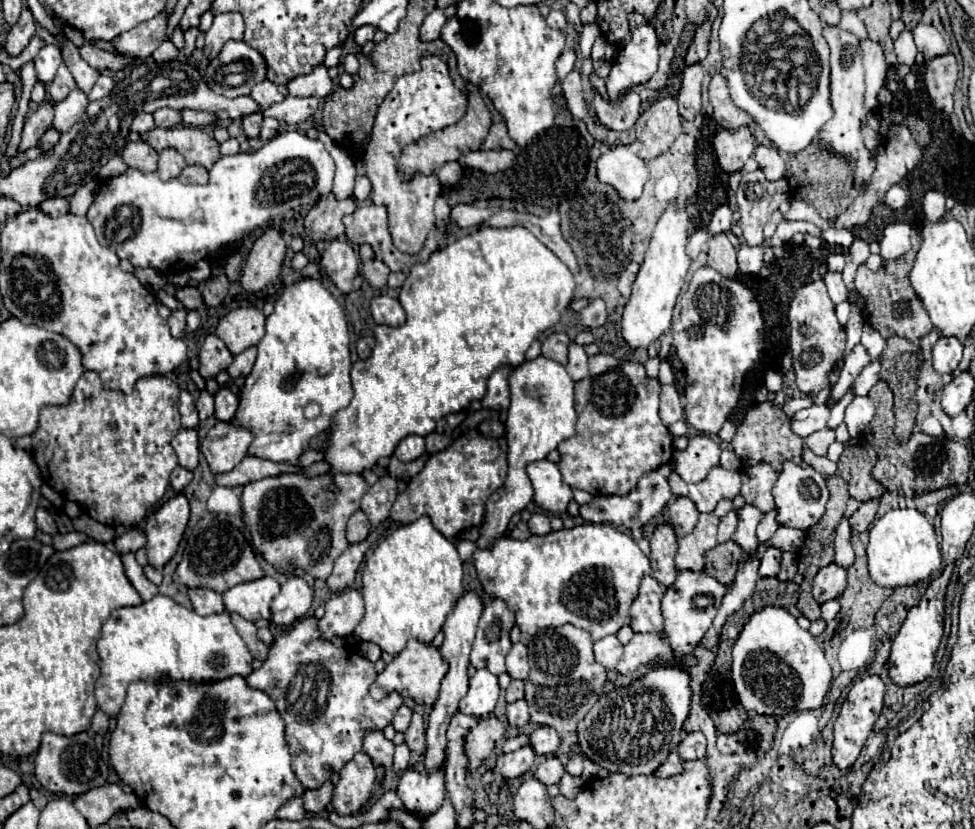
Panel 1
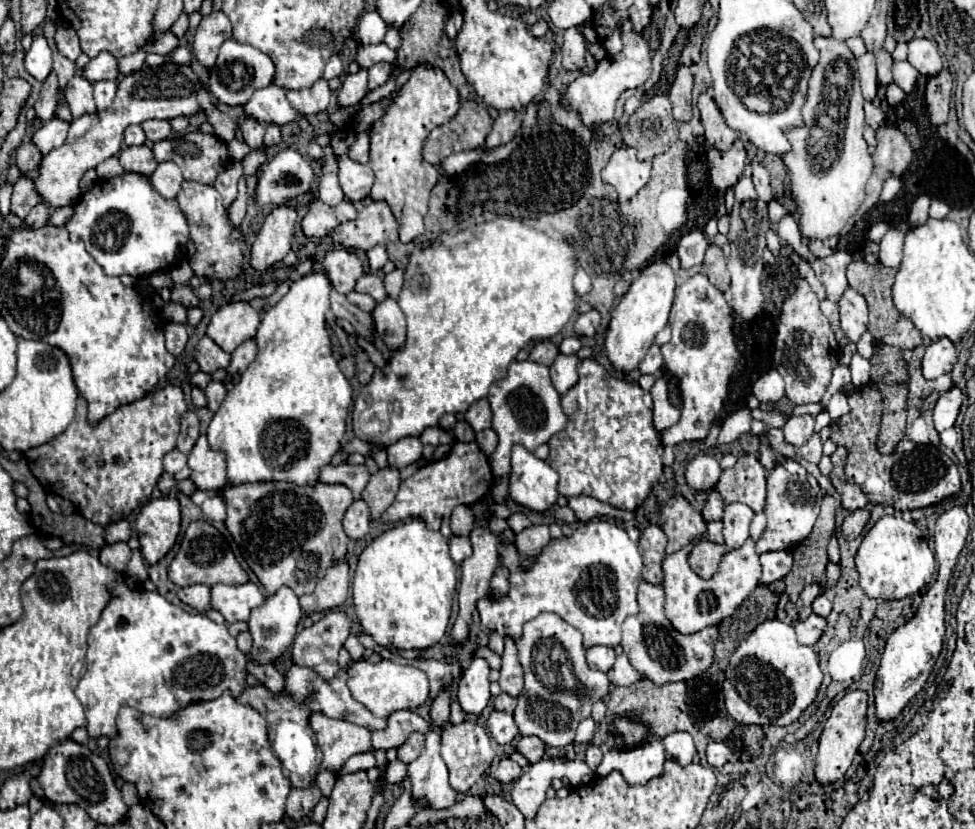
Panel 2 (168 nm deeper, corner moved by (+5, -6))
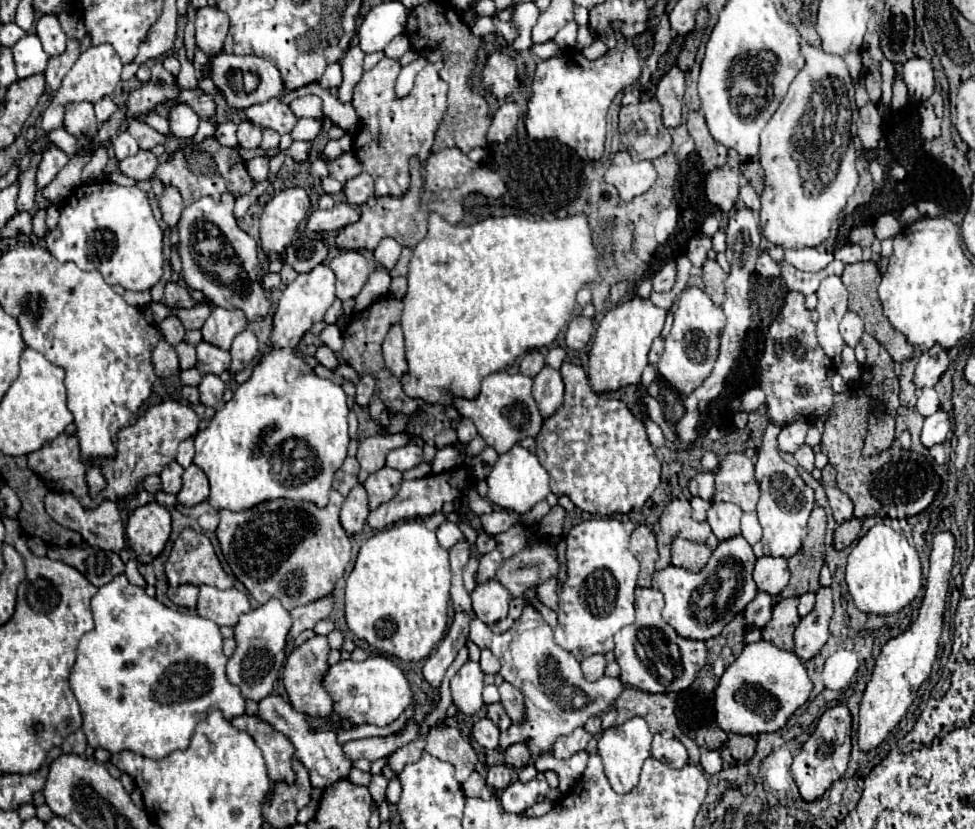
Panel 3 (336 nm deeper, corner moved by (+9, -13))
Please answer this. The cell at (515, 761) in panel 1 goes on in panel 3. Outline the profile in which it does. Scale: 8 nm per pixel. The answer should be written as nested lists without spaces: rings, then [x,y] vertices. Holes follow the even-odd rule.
[[[500,765],[500,767],[490,767],[488,769],[488,777],[486,777],[486,783],[490,787],[494,787],[496,791],[502,791],[510,785],[512,781],[512,769],[508,765]]]

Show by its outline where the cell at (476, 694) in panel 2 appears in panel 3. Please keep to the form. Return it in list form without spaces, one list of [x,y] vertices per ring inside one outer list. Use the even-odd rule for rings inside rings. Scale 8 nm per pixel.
[[[466,661],[462,669],[454,675],[450,681],[452,689],[452,699],[454,705],[458,707],[460,713],[464,715],[474,715],[482,709],[482,689],[484,689],[484,673],[480,669],[480,663]]]

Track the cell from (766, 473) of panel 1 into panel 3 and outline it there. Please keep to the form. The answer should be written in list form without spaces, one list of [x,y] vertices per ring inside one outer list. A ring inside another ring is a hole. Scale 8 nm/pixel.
[[[730,453],[716,471],[714,501],[736,503],[742,511],[754,513],[760,487],[754,477],[754,463],[744,453]]]

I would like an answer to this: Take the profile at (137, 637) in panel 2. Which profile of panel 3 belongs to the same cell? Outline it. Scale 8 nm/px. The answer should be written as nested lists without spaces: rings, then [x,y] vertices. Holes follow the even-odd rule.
[[[124,575],[102,585],[92,597],[94,629],[78,643],[76,663],[70,673],[70,687],[82,711],[82,731],[88,745],[120,753],[130,749],[144,757],[162,759],[174,749],[186,749],[194,725],[206,713],[220,709],[226,719],[244,713],[244,695],[226,677],[228,657],[222,651],[222,635],[214,621],[168,609],[148,597],[142,587],[128,583]]]

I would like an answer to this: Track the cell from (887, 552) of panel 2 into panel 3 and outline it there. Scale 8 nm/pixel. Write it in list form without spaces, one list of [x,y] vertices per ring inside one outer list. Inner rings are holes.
[[[876,523],[852,549],[846,565],[848,591],[868,615],[890,615],[906,607],[922,589],[922,565],[916,547],[886,523]]]

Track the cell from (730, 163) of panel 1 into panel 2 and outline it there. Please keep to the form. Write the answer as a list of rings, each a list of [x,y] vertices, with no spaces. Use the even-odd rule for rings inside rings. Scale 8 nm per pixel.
[[[738,138],[730,150],[720,152],[720,150],[710,150],[708,152],[708,162],[710,162],[710,182],[718,190],[728,190],[734,188],[738,178],[744,172],[746,166],[746,150],[742,140]]]

